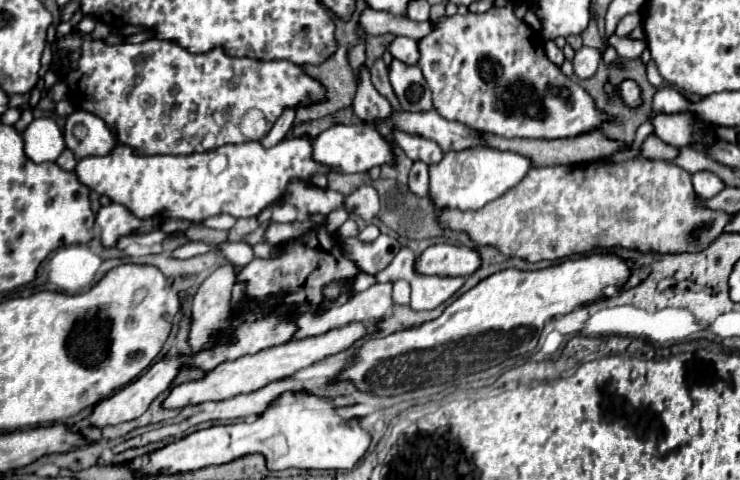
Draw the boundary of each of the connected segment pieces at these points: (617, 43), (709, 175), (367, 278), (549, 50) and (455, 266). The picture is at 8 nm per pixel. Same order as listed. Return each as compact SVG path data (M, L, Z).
M612 34L610 38L606 38L606 40L604 40L604 44L606 44L606 46L616 48L618 56L622 56L622 58L640 58L642 50L646 48L646 44L644 44L644 42L628 40L628 38L620 38L620 36L616 36L616 34Z
M696 172L692 176L692 184L694 184L696 196L706 198L706 200L716 196L724 188L724 182L714 172Z
M360 272L360 274L352 280L352 290L358 294L358 292L370 288L370 286L376 284L376 282L378 282L378 276L370 276L370 274L366 274L366 272Z
M546 42L546 56L548 56L556 66L562 66L562 62L564 62L564 54L562 54L562 50L560 50L554 42Z
M436 244L416 258L416 272L426 276L472 276L480 264L482 258L476 248Z

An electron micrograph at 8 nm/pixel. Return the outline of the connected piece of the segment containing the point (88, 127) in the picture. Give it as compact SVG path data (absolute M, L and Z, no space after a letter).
M76 110L66 118L64 142L66 148L74 152L76 160L82 160L108 154L116 146L116 136L94 114Z

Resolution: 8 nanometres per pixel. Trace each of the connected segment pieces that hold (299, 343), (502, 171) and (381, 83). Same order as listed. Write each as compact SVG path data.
M352 322L352 324L330 330L320 336L290 340L286 344L272 346L268 350L260 350L260 354L244 356L244 358L238 358L236 362L222 362L220 366L216 366L216 370L208 372L202 380L186 382L186 384L172 388L170 396L164 400L164 408L184 408L184 406L192 406L192 404L202 404L202 402L210 402L210 400L226 400L226 398L232 398L232 396L238 396L244 392L260 390L260 388L268 386L270 382L288 378L294 372L308 368L310 364L314 364L326 356L332 356L332 354L338 354L338 352L350 348L356 340L360 340L372 332L376 332L374 322L368 322L368 324L366 322Z
M486 146L446 152L438 164L428 166L428 198L438 210L480 210L516 186L530 168L532 166L528 158Z
M378 58L378 60L374 62L374 66L370 68L370 74L372 74L372 84L374 84L374 88L392 104L394 110L400 110L398 98L396 98L396 94L392 92L392 86L390 86L390 82L388 82L388 66L384 64L382 58Z

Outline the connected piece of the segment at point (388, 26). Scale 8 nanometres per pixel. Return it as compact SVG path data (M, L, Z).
M366 8L360 14L360 28L370 36L380 34L394 34L394 36L408 36L412 40L424 38L430 30L430 22L412 22L404 16L392 16L388 12L380 12L374 8Z

